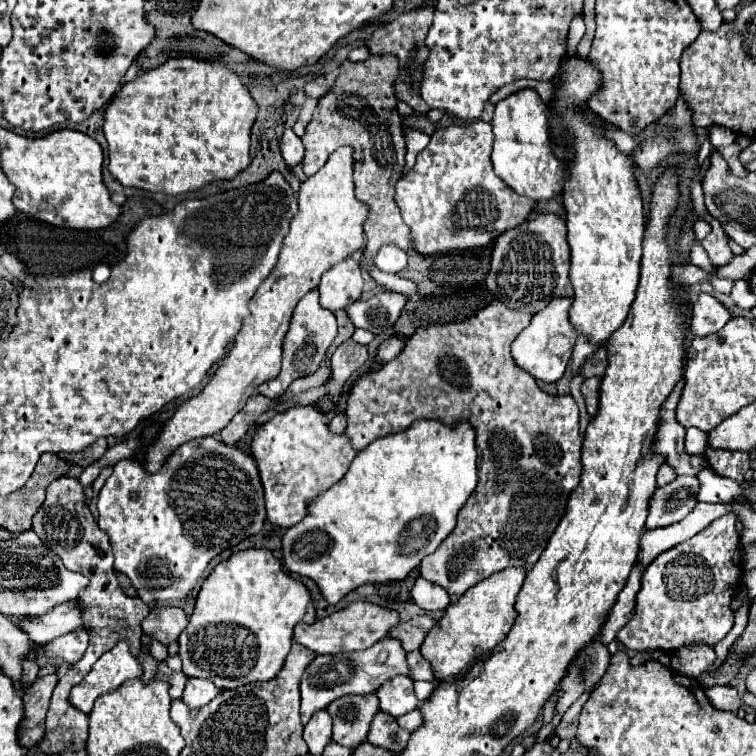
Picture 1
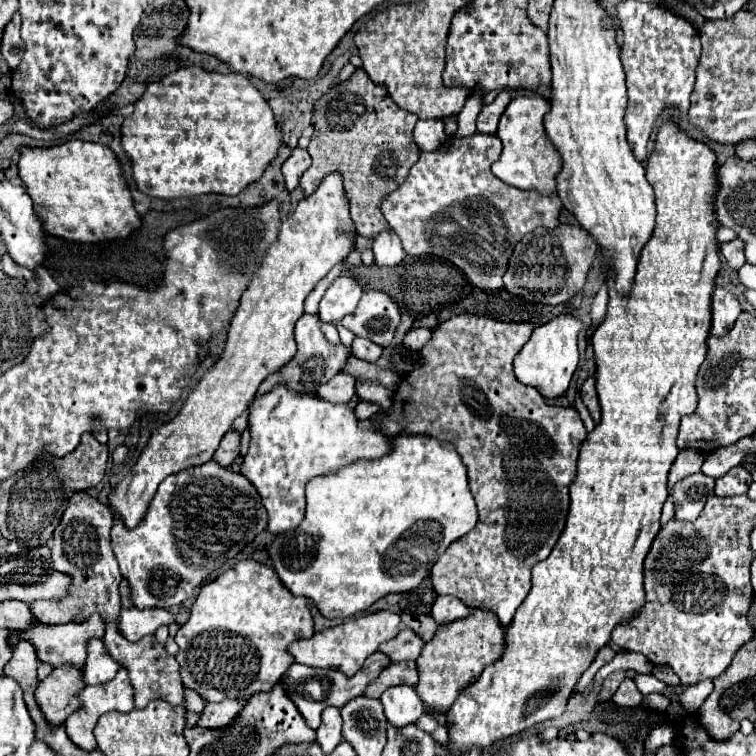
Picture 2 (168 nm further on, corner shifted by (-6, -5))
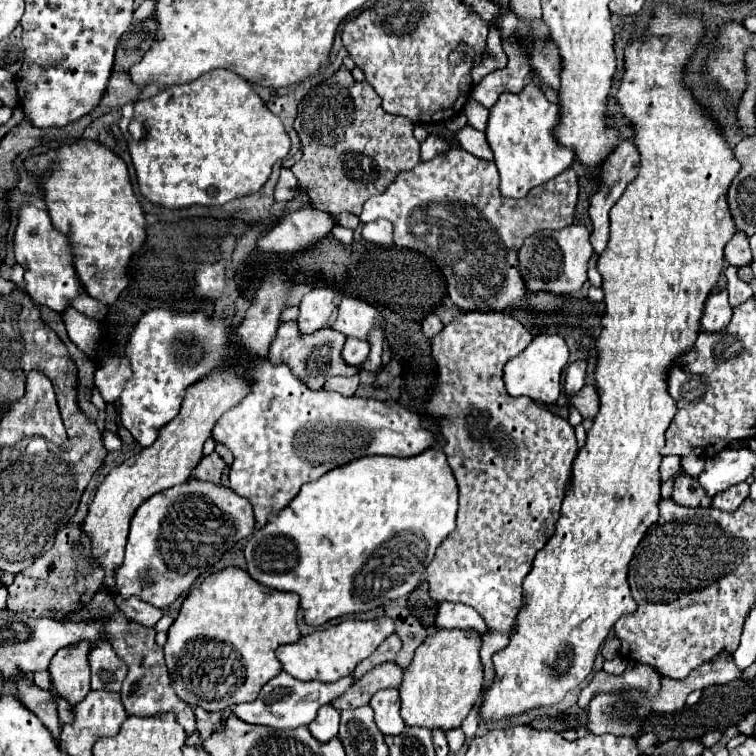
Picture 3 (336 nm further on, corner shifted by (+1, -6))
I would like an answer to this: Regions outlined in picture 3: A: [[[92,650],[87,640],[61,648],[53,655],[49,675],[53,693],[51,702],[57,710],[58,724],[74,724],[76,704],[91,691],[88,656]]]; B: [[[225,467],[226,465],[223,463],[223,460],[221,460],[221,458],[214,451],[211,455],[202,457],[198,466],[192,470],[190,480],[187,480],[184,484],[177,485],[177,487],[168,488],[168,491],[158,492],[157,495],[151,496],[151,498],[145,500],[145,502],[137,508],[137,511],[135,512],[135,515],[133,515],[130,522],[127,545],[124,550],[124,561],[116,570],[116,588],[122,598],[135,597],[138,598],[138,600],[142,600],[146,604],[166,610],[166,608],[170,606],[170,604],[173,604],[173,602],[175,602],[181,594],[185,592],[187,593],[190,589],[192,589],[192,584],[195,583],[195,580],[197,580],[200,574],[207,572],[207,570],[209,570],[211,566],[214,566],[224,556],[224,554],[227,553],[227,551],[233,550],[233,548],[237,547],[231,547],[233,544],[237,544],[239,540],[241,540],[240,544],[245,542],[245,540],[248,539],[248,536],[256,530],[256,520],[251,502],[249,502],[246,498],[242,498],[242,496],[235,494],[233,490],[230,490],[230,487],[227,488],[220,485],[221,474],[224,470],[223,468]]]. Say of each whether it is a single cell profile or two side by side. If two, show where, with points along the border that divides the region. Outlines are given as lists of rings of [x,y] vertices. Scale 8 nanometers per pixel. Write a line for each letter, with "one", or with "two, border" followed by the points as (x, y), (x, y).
A: two, border (53, 692), (57, 692), (75, 705)
B: two, border (190, 479), (193, 478), (201, 482), (212, 482), (219, 485)

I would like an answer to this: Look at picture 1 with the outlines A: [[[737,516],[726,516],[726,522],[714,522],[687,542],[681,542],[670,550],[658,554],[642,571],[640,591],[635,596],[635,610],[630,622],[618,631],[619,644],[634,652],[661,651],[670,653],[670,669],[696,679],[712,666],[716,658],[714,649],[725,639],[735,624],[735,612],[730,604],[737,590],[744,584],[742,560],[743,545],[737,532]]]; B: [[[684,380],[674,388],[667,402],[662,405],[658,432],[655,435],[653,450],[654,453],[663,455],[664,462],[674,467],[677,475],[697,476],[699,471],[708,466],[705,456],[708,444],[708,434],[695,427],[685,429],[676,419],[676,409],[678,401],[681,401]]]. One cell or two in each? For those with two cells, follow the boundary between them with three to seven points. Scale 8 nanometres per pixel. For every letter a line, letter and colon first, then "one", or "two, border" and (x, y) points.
A: two, border (713, 649), (699, 644), (681, 648), (670, 653)
B: two, border (687, 429), (684, 434), (684, 450), (689, 455), (704, 453)

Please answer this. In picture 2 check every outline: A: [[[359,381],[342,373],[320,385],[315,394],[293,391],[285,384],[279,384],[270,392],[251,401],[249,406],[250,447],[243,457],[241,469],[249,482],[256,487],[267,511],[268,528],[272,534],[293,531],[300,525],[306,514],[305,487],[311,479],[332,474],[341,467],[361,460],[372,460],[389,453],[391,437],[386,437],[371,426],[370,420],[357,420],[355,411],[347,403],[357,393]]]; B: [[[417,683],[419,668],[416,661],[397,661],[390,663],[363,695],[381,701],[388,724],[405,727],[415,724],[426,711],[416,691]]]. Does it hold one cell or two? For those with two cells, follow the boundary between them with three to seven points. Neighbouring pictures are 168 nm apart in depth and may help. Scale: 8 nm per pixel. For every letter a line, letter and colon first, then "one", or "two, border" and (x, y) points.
A: two, border (315, 394), (333, 404), (346, 404)
B: two, border (415, 688), (407, 684), (388, 686), (379, 698)

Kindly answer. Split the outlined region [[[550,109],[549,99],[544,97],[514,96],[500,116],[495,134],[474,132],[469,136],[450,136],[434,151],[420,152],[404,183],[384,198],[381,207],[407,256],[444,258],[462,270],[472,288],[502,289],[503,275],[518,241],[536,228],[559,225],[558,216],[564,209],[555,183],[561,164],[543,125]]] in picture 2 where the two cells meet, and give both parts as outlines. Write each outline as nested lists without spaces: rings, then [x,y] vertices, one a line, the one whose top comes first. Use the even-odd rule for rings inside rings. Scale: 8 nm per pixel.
[[[538,95],[513,97],[500,116],[495,132],[503,145],[499,159],[491,167],[492,174],[497,179],[523,191],[536,191],[539,195],[557,194],[555,178],[561,164],[543,125],[544,117],[550,109],[549,99]]]
[[[474,132],[474,134],[469,136],[450,136],[445,143],[442,143],[442,145],[434,151],[420,152],[417,163],[410,168],[410,172],[408,176],[406,176],[404,183],[401,183],[398,189],[395,189],[393,193],[390,193],[390,195],[384,198],[381,207],[382,214],[390,224],[391,230],[400,238],[402,248],[404,248],[407,256],[412,258],[421,258],[422,256],[444,258],[462,270],[468,282],[471,283],[472,288],[479,288],[485,291],[497,291],[502,289],[503,275],[504,272],[506,272],[506,268],[508,268],[509,257],[512,255],[513,249],[518,241],[522,240],[527,233],[535,231],[536,228],[553,228],[559,225],[558,216],[561,210],[564,209],[560,198],[558,198],[558,194],[539,195],[536,191],[516,189],[516,187],[509,186],[501,179],[497,179],[496,175],[492,174],[491,167],[494,162],[499,159],[502,148],[502,140],[495,134],[480,134]]]

